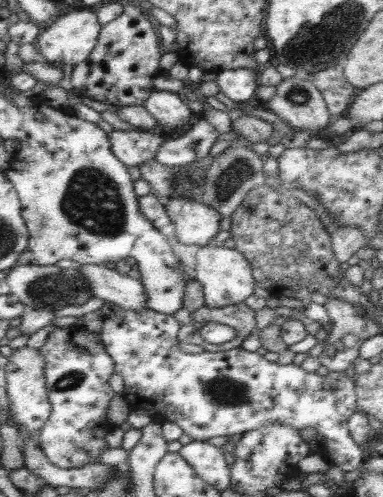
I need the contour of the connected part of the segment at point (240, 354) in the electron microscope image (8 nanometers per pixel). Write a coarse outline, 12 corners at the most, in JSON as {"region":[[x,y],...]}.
{"region":[[117,308],[99,337],[132,410],[195,441],[312,427],[344,473],[366,453],[346,372],[241,346]]}

